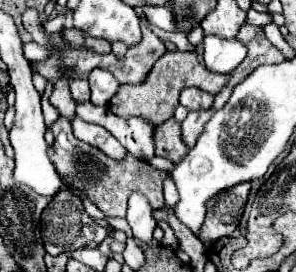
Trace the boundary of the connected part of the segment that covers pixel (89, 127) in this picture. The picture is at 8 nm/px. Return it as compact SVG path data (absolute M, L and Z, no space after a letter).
M75 115L75 117L71 119L71 127L73 127L73 135L75 135L77 139L81 139L81 141L97 147L97 149L101 149L101 151L103 151L105 155L109 155L109 157L121 159L121 157L127 153L127 149L125 149L107 129L103 129L103 127L99 127L99 125L87 123L87 121L83 121L81 117Z

